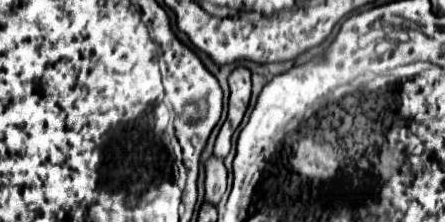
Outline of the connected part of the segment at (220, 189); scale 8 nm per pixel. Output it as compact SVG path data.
M208 158L204 162L206 168L206 200L212 204L218 204L222 194L226 192L226 178L228 178L228 170L222 162L222 158Z

